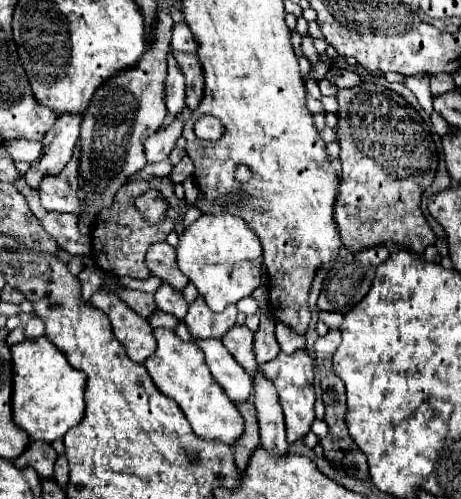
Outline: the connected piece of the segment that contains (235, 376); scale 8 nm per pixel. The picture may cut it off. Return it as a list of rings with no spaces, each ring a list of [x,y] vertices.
[[[194,340],[194,344],[204,352],[212,376],[224,388],[230,400],[244,402],[252,396],[252,376],[236,364],[220,340]]]

